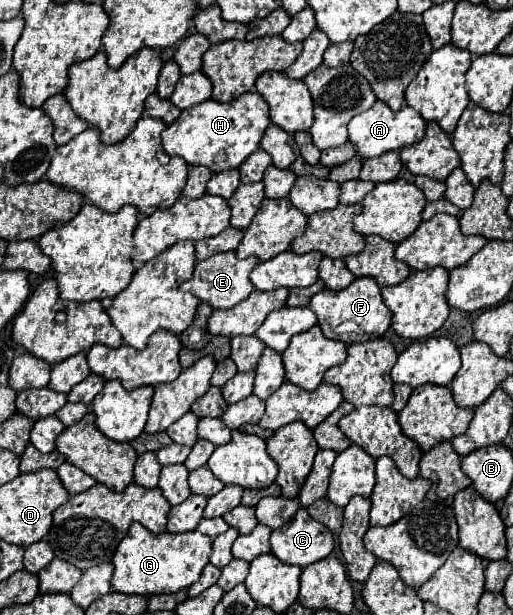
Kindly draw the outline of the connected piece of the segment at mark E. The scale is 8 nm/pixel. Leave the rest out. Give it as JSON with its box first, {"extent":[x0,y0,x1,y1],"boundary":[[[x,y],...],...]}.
{"extent":[181,251,259,309],"boundary":[[[227,251],[227,253],[217,253],[211,255],[205,261],[199,261],[195,265],[193,277],[185,283],[181,283],[183,291],[193,293],[197,299],[209,303],[213,309],[229,309],[237,303],[241,303],[245,297],[249,297],[249,293],[253,291],[253,285],[249,283],[249,273],[251,269],[259,263],[257,257],[247,257],[247,259],[239,259],[235,255],[235,251]]]}

